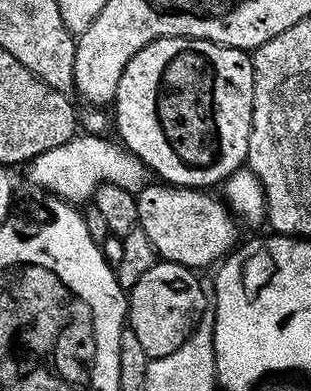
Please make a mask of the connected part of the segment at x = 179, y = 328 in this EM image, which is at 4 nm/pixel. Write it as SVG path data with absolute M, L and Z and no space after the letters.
M158 261L151 273L147 273L147 277L131 288L127 323L135 337L139 337L150 361L171 357L171 353L183 349L185 342L193 338L194 331L202 322L205 291L197 275L200 274L194 268L185 267L182 263Z

